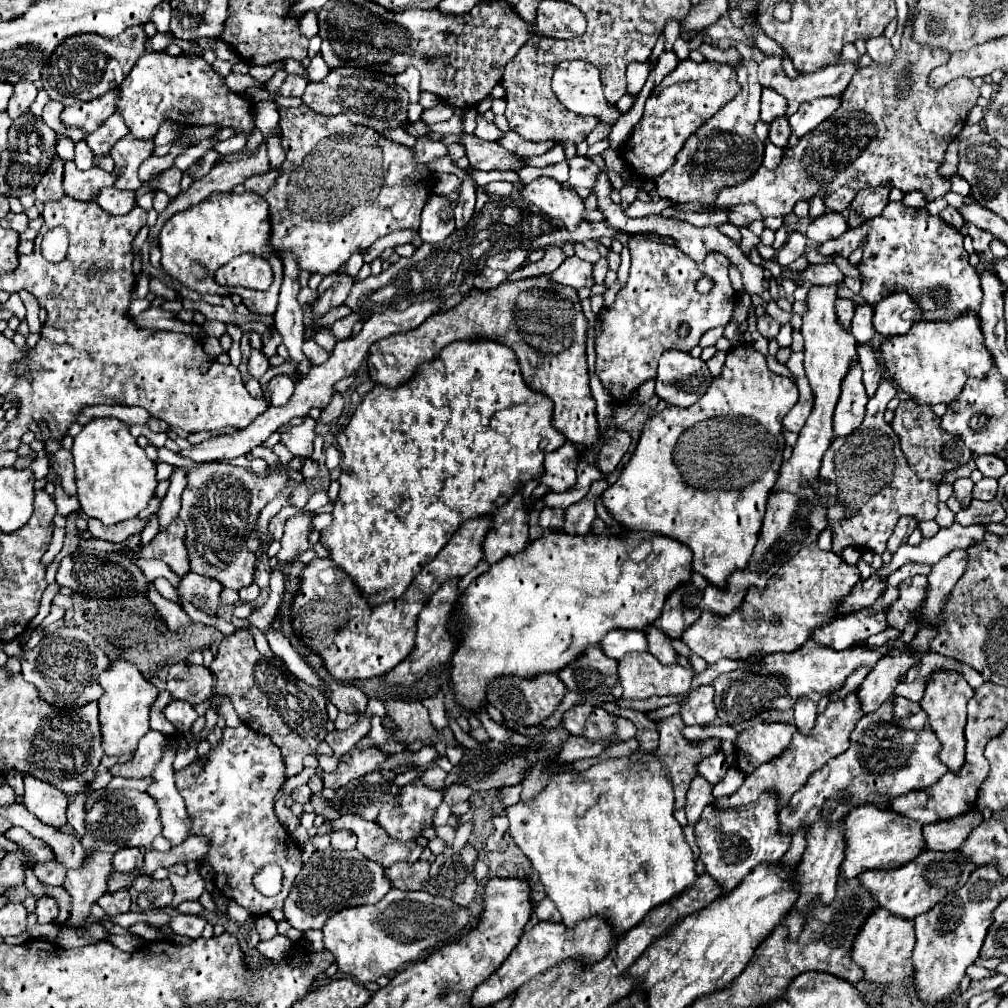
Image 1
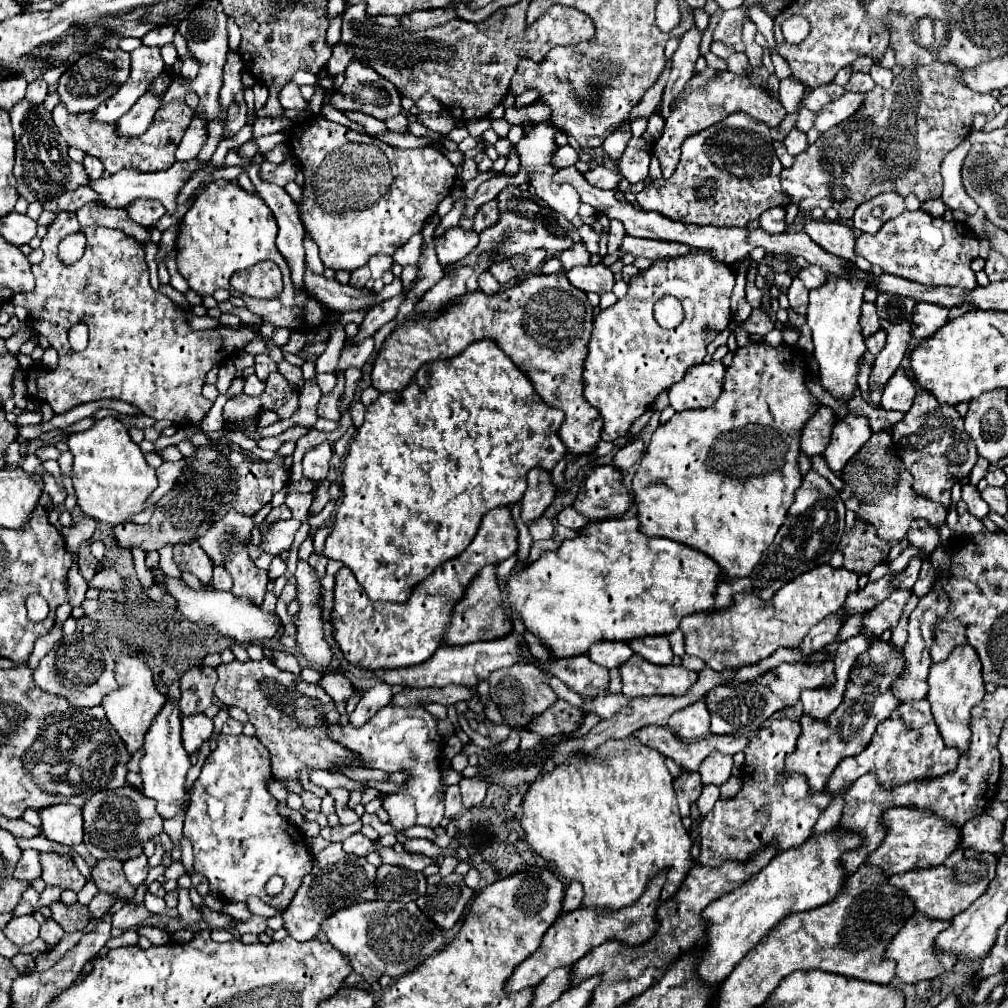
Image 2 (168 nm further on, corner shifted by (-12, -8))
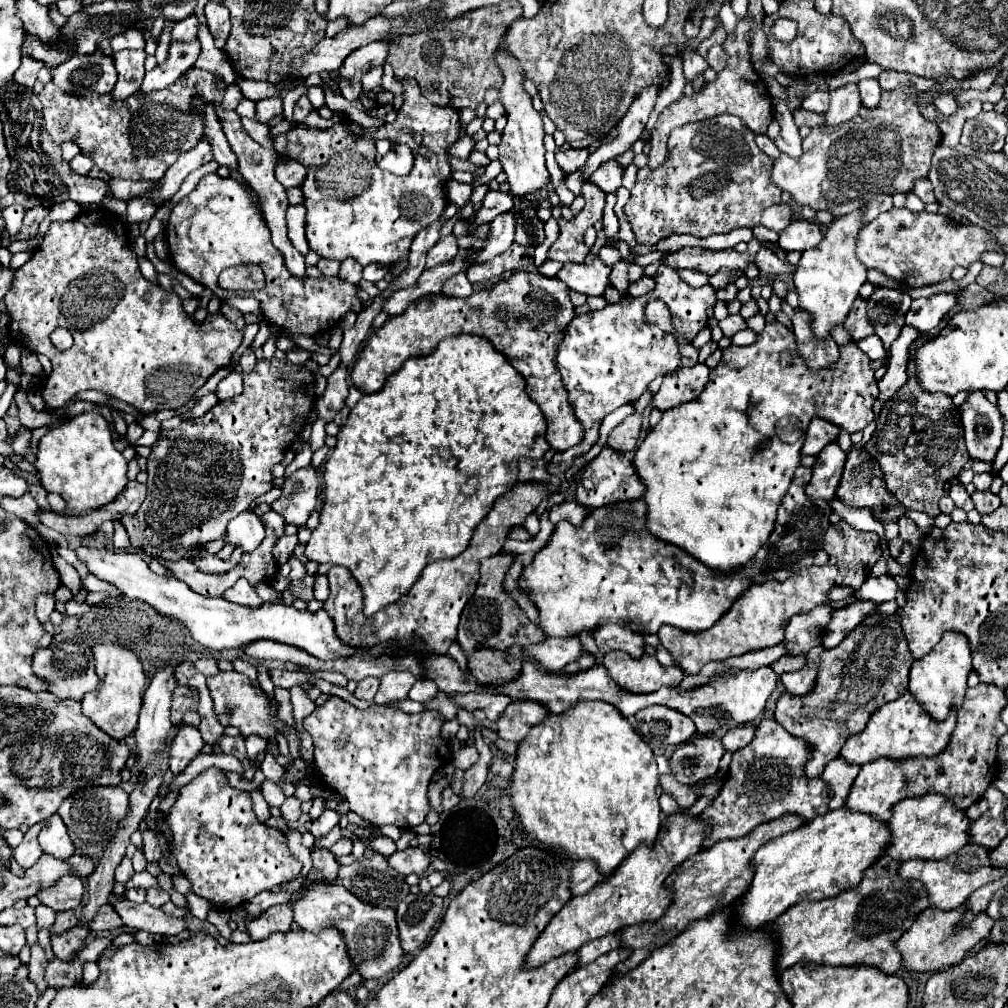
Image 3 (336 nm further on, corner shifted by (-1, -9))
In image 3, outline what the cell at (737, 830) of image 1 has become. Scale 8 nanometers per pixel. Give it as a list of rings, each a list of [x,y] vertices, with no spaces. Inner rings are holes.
[[[761,720],[755,728],[755,738],[733,754],[729,772],[725,776],[719,796],[701,812],[701,820],[709,824],[709,832],[703,838],[701,850],[729,838],[741,838],[763,822],[771,822],[785,814],[795,814],[811,822],[817,816],[827,814],[827,802],[831,790],[821,778],[807,778],[803,766],[809,758],[809,746],[805,740],[789,734],[775,720]]]

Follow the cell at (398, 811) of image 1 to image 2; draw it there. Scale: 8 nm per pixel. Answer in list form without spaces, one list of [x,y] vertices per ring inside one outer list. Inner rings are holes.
[[[388,703],[382,707],[370,721],[362,727],[346,725],[330,725],[328,735],[332,741],[340,743],[354,757],[360,759],[360,767],[380,769],[380,771],[404,771],[408,779],[404,781],[404,789],[398,793],[380,793],[382,807],[390,815],[390,825],[394,829],[406,829],[412,825],[422,827],[438,827],[444,817],[444,801],[442,801],[442,783],[440,783],[440,755],[444,749],[444,739],[436,731],[438,719],[432,717],[424,707],[410,705],[400,707]]]

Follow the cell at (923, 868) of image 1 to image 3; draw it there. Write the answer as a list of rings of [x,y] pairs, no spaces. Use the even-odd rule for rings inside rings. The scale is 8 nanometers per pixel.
[[[965,844],[959,852],[951,854],[945,860],[937,860],[937,862],[907,860],[899,866],[899,878],[919,880],[927,890],[931,906],[935,906],[939,910],[959,908],[965,902],[965,898],[971,896],[971,892],[975,892],[977,888],[981,888],[989,882],[995,882],[999,876],[1003,876],[1003,870],[991,870],[989,852],[983,850],[983,846],[975,846],[975,844]]]

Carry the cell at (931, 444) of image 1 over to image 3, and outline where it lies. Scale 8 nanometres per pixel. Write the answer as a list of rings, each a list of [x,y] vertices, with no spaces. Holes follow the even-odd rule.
[[[909,378],[903,390],[899,390],[899,394],[891,398],[891,402],[883,404],[883,410],[877,420],[877,430],[873,432],[871,440],[865,444],[865,450],[871,454],[871,458],[875,458],[881,464],[887,480],[887,488],[891,490],[891,494],[895,494],[907,510],[925,512],[931,518],[941,514],[939,500],[945,494],[943,484],[955,478],[963,470],[963,466],[969,462],[957,406],[951,402],[951,398],[947,398],[947,394],[927,394],[919,386],[919,382],[915,382],[915,378]]]

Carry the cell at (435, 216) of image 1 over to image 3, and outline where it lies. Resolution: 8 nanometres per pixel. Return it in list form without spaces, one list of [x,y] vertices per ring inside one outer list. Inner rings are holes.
[[[447,234],[443,236],[429,252],[427,252],[427,268],[433,268],[437,264],[443,264],[447,260],[453,260],[459,252],[457,246],[457,236],[455,234]]]

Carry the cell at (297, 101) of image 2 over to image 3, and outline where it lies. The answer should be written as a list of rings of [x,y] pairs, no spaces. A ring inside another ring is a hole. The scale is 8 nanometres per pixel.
[[[267,98],[257,102],[257,118],[259,122],[269,122],[273,116],[279,116],[283,112],[283,100],[281,98]]]

